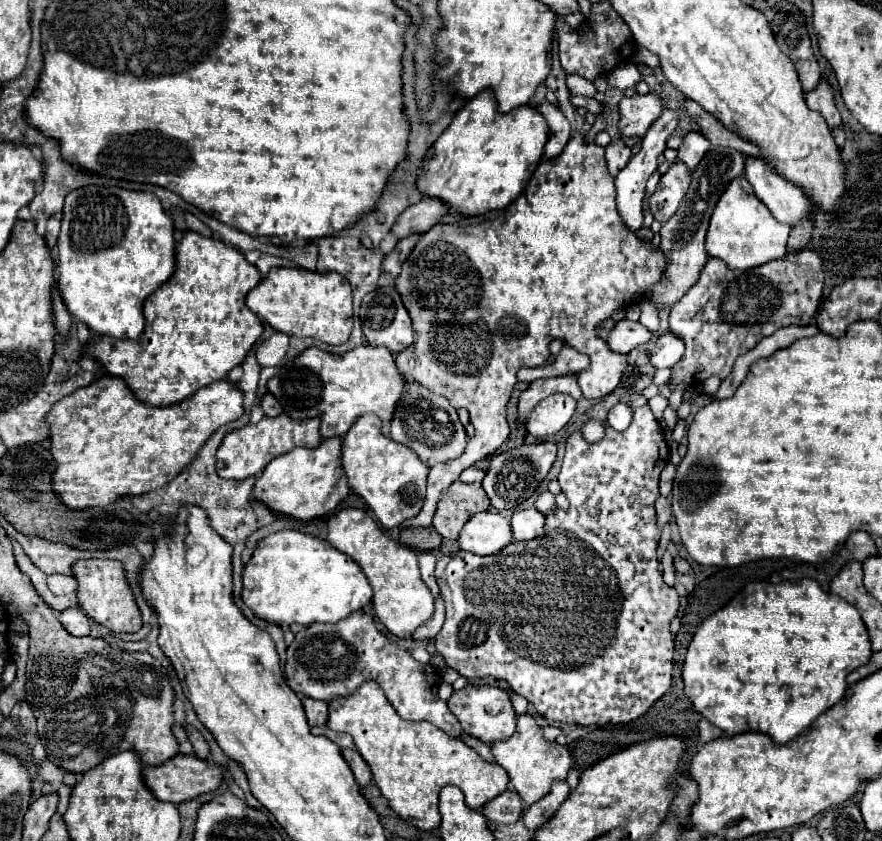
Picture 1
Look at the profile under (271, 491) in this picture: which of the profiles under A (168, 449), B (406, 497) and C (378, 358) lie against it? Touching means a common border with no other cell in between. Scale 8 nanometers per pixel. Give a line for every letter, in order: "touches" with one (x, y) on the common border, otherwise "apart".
A: apart
B: touches (342, 465)
C: touches (332, 436)

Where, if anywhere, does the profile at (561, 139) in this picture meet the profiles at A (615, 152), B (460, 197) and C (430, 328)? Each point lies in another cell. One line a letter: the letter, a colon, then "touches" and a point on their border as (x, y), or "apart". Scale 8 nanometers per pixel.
A: apart
B: touches (548, 129)
C: touches (561, 151)

